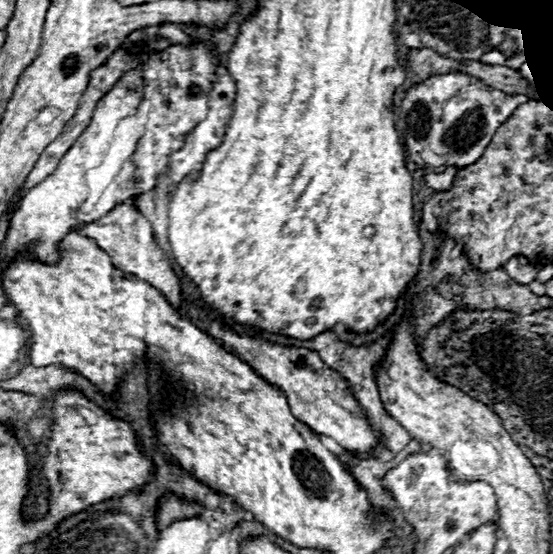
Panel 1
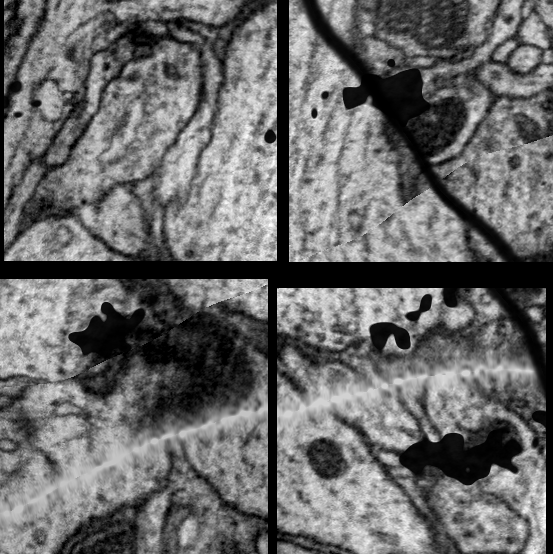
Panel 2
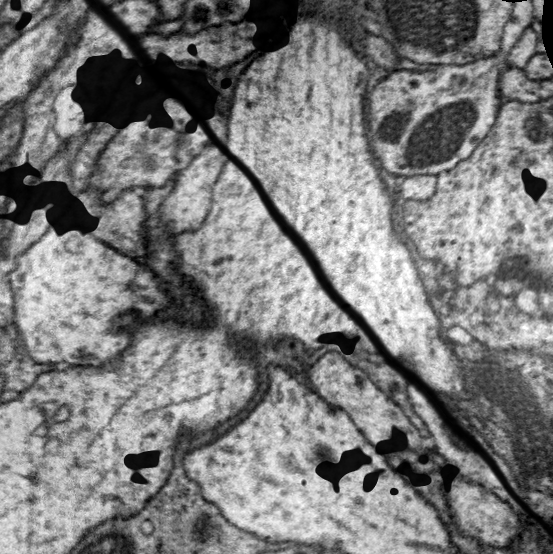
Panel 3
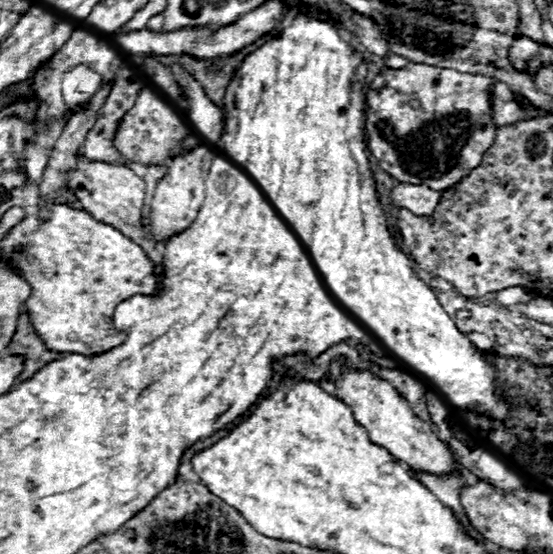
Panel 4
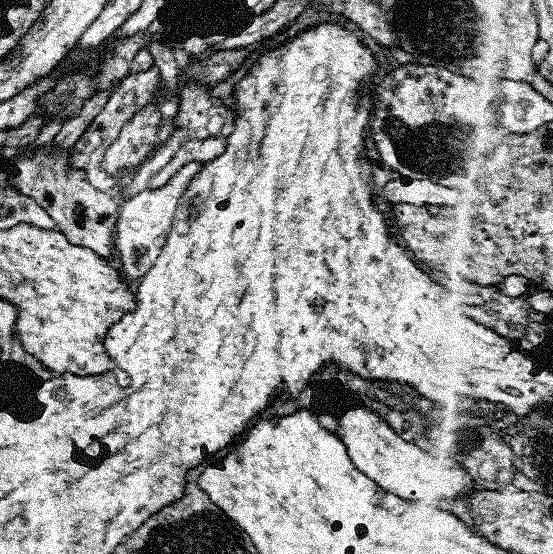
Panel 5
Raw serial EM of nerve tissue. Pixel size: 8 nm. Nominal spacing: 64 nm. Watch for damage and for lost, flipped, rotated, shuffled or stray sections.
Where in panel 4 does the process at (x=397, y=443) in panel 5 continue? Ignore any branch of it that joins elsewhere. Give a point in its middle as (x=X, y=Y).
(x=376, y=406)

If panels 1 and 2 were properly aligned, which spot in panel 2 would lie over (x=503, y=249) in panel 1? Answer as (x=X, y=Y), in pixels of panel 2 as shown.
(x=514, y=237)

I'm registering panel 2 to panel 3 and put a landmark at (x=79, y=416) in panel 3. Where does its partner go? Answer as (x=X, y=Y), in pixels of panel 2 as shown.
(x=64, y=425)

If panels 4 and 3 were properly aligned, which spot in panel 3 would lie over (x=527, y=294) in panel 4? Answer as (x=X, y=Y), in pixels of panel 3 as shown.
(x=518, y=283)

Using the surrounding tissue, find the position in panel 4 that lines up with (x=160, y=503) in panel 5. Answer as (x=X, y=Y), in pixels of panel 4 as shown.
(x=161, y=490)

